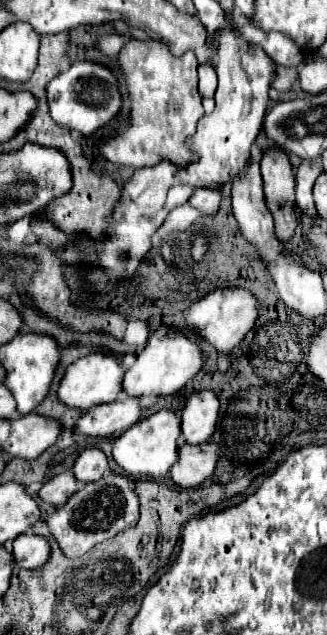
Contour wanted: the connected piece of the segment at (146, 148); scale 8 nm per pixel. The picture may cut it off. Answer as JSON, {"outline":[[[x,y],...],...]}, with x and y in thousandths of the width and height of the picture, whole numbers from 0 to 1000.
{"outline":[[[394,63],[352,88],[352,101],[394,142],[401,198],[388,208],[327,220],[303,233],[309,246],[358,261],[401,265],[474,261],[492,252],[517,252],[541,265],[590,258],[609,246],[572,230],[572,217],[596,211],[602,192],[621,183],[596,82],[566,82],[554,91],[535,91],[498,66]]]}

